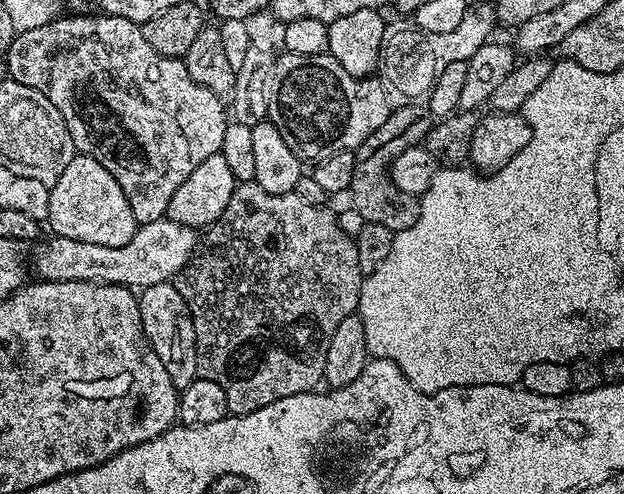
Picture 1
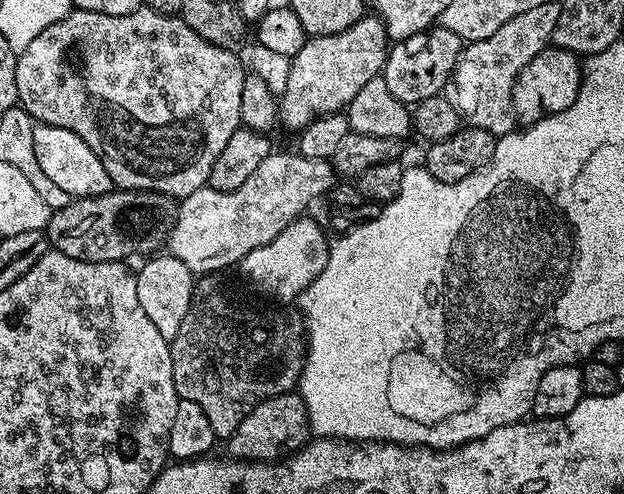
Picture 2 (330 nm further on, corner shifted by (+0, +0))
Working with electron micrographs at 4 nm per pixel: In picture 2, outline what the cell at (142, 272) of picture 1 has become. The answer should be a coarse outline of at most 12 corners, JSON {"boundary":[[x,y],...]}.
{"boundary":[[273,150],[238,186],[179,201],[166,245],[194,274],[266,246],[334,183]]}

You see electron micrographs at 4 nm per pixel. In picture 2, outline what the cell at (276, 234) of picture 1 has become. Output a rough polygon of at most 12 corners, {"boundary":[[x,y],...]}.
{"boundary":[[200,278],[174,390],[217,441],[300,383],[299,311],[243,312]]}

